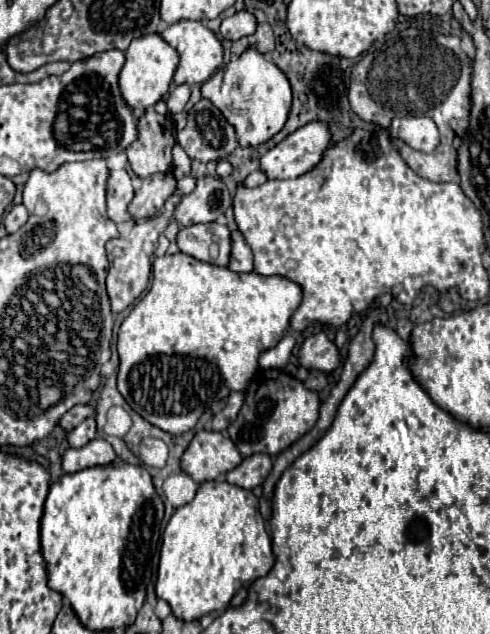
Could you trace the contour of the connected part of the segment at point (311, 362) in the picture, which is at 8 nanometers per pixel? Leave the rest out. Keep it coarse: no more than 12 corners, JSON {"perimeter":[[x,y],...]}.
{"perimeter":[[324,333],[308,337],[298,361],[308,371],[332,373],[340,353]]}

